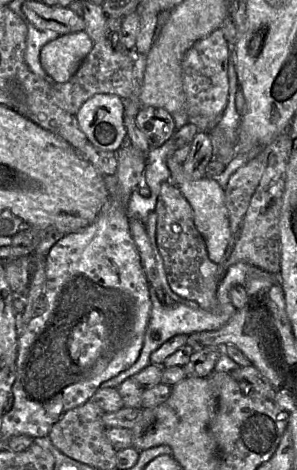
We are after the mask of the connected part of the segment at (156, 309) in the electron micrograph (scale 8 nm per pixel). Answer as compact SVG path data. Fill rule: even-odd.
M152 211L149 214L148 219L146 221L146 229L148 232L151 246L154 247L156 252L156 257L157 257L156 266L159 272L159 277L155 276L155 279L152 281L153 288L149 289L151 310L149 313L148 325L144 335L143 346L140 351L140 355L138 359L130 367L123 370L118 375L103 382L100 388L108 388L108 387L117 388L123 381L136 375L145 367L149 366L151 364L150 363L151 354L167 340L180 334L189 335L195 332L216 331L221 327L223 327L230 320L230 318L234 315L236 311L236 309L233 307L232 304L228 304L228 307L219 307L219 305L217 305L217 307L214 308L213 310L209 310L209 311L204 310L198 307L198 304L196 302L182 298L176 293L174 293L167 281L163 259L157 245L157 214L155 211ZM157 289L162 289L165 292L166 297L164 302L162 302L158 298ZM176 300L193 305L195 308L190 308L183 304L176 303L175 302Z

